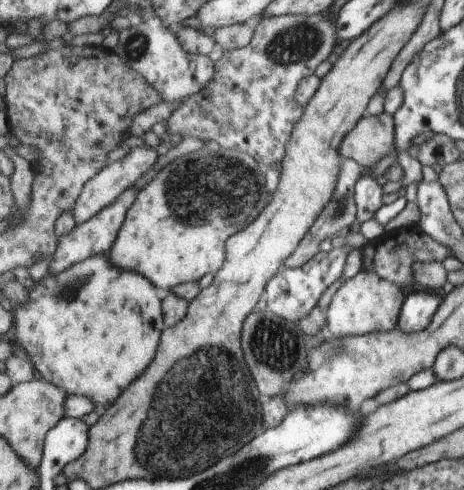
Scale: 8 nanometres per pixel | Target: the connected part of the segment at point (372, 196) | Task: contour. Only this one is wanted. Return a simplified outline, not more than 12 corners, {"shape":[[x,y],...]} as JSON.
{"shape":[[370,176],[355,183],[356,226],[383,206],[383,186]]}

